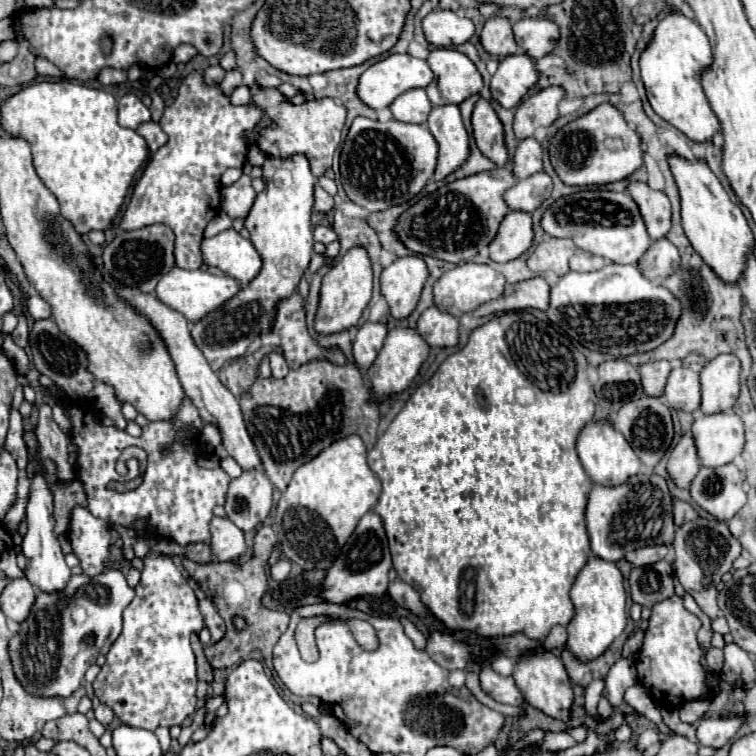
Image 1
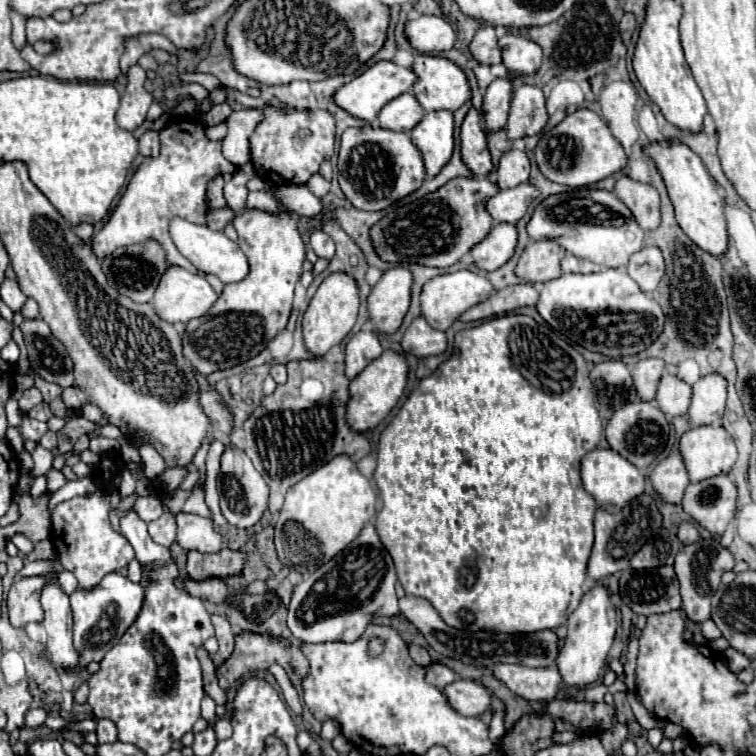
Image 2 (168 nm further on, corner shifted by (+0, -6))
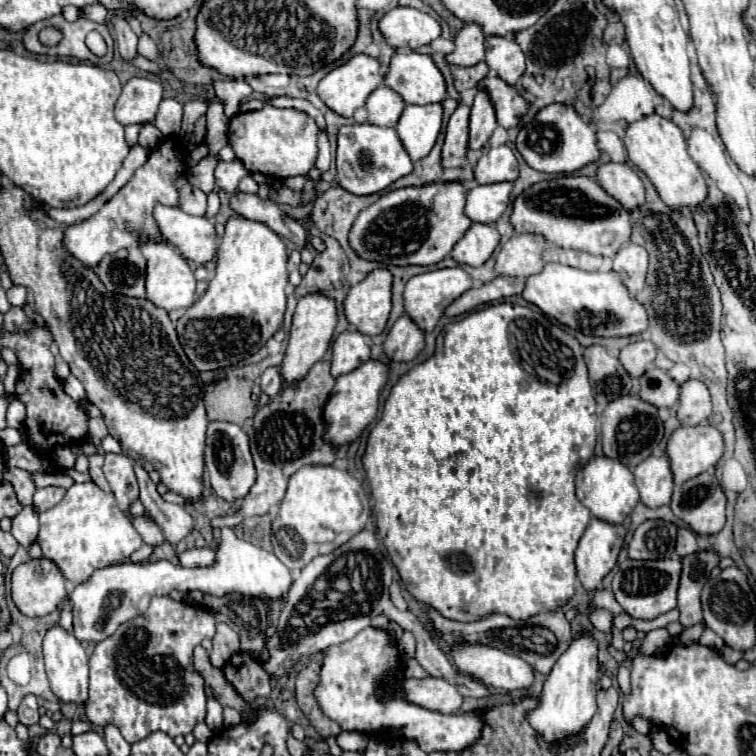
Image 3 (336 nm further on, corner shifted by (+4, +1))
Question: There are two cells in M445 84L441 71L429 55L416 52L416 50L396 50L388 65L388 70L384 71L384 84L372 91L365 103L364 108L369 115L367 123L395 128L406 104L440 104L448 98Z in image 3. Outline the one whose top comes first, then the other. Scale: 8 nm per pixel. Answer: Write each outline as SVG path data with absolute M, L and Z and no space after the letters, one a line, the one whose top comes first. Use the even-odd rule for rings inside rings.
M396 50L388 65L388 70L384 71L384 84L389 89L393 89L405 104L440 104L448 98L445 80L436 63L433 63L429 55L416 52L416 50Z
M381 84L377 90L372 91L365 103L364 108L369 115L367 123L395 128L404 107L406 104L403 99L393 89Z

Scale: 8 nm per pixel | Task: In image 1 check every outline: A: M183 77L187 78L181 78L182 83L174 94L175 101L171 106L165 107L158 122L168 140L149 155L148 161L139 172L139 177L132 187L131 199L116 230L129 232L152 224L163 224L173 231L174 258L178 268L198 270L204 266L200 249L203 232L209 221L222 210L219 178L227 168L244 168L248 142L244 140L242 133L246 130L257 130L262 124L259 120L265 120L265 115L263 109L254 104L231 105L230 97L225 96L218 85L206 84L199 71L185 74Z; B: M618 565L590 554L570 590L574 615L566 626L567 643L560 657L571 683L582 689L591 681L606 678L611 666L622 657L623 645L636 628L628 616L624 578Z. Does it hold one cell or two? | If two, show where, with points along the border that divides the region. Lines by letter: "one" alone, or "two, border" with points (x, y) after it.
A: one
B: two, border (628, 616), (624, 629), (600, 655), (589, 661), (579, 661), (565, 646)

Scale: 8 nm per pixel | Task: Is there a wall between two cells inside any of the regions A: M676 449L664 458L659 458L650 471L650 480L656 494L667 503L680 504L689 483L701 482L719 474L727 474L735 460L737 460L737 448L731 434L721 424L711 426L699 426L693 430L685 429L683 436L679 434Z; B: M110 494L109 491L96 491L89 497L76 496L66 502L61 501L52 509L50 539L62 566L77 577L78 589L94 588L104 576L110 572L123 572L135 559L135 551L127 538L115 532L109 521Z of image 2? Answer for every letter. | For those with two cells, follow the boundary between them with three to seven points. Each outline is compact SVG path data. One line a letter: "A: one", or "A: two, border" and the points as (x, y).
A: two, border (676, 448), (682, 457), (690, 482)
B: one

